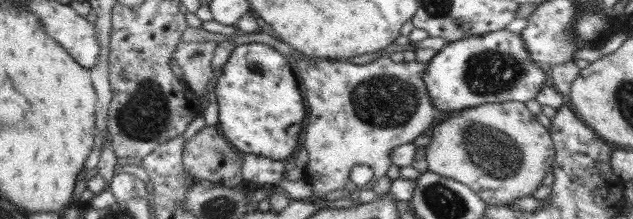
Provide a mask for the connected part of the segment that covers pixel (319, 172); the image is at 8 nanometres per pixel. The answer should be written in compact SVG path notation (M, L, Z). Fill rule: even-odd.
M303 53L291 60L299 71L297 76L301 76L309 104L303 140L309 154L305 178L317 197L325 198L328 192L344 188L352 192L372 188L387 174L393 148L413 143L435 120L435 108L423 82L426 65L417 60L395 63L384 55L359 65L340 59L313 60ZM357 164L365 164L375 172L373 180L363 188L349 180L349 171Z

